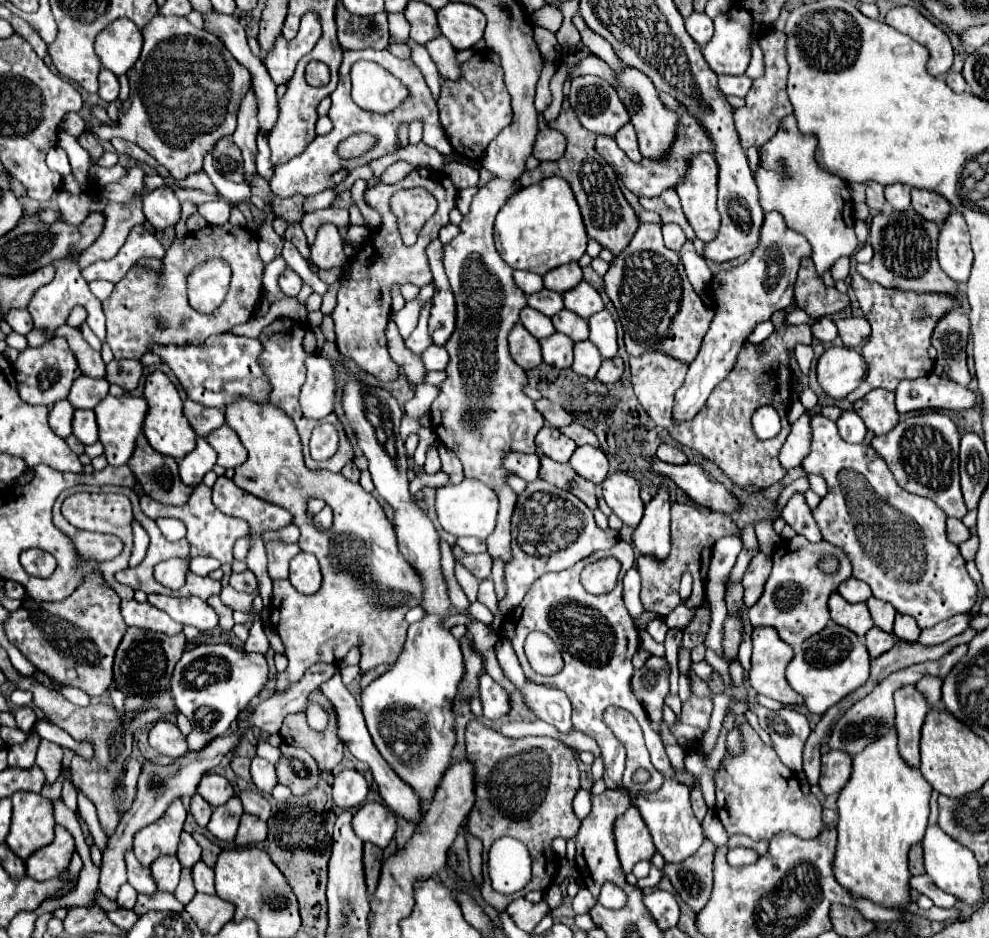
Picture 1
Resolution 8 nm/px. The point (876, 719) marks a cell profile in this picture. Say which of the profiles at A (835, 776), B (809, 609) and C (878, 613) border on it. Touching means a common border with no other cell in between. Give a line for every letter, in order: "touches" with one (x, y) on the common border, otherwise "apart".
A: touches (842, 750)
B: apart
C: apart

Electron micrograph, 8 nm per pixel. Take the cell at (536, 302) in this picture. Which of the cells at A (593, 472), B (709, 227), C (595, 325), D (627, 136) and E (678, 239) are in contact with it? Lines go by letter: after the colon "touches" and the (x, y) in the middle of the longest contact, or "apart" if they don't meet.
A: apart
B: apart
C: apart
D: apart
E: apart

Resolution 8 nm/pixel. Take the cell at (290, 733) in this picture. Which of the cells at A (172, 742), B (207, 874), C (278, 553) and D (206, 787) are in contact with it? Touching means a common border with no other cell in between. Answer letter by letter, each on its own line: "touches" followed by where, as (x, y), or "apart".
A: apart
B: apart
C: apart
D: apart

